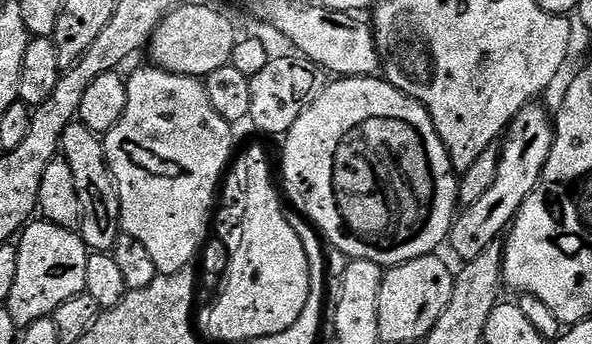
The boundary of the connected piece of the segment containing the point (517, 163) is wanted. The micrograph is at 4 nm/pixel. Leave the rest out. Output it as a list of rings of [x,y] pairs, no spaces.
[[[532,101],[519,110],[501,143],[497,181],[493,181],[493,185],[489,185],[489,193],[485,193],[481,201],[466,208],[451,227],[449,247],[460,255],[460,260],[477,257],[477,253],[497,242],[515,222],[515,215],[521,209],[525,197],[529,197],[529,193],[533,193],[533,189],[539,184],[554,140],[555,128],[547,107]]]

